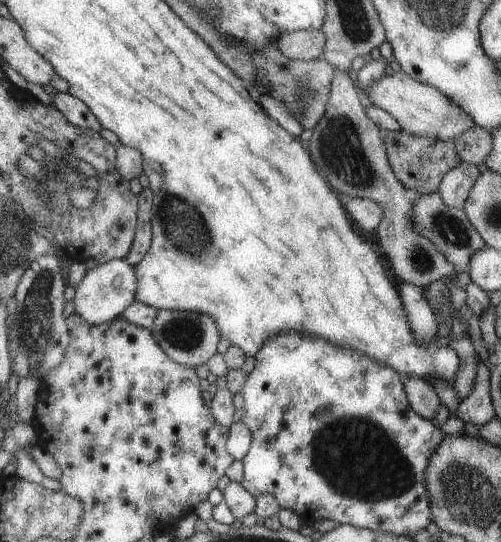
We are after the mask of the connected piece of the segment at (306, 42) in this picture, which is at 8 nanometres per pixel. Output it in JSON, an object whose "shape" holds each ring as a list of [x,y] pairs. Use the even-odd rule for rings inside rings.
{"shape":[[[322,29],[285,33],[275,41],[277,49],[292,60],[314,60],[322,57],[326,35]]]}

